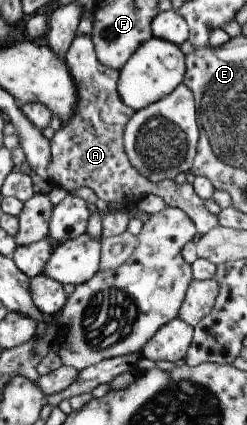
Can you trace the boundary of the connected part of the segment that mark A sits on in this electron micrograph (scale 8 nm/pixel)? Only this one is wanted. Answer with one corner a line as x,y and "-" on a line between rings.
75,36
64,54
63,62
66,64
76,88
76,103
71,116
61,124
58,131
55,131
50,139
50,159
46,166
49,182
53,186
65,189
67,193
80,186
87,186
87,188
91,188
96,198
106,203
114,201
122,203
137,202
147,194
156,194
163,199
167,207
179,207
194,222
196,232
199,232
199,234
205,234
216,227
218,225
216,215
212,215
205,209
203,201
195,194
189,183
176,184
171,179
152,183
147,178
142,177
129,162
123,150
122,132
127,119
135,111
123,104
123,101
119,98
116,91
118,71
105,69
103,65
99,64
89,36

